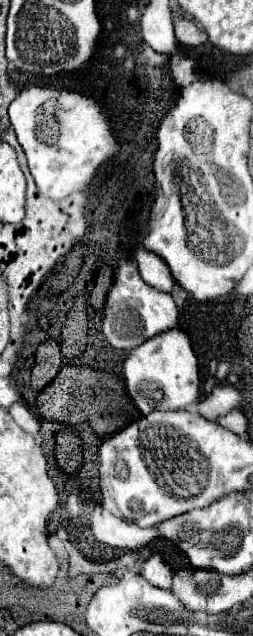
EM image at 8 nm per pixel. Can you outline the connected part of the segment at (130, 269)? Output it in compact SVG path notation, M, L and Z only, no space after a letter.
M121 260L119 270L115 274L113 288L105 304L103 334L107 342L117 350L131 350L131 348L137 348L141 342L155 338L157 334L165 330L175 328L177 320L179 320L179 312L177 312L173 298L145 284L143 278L139 276L135 260Z

